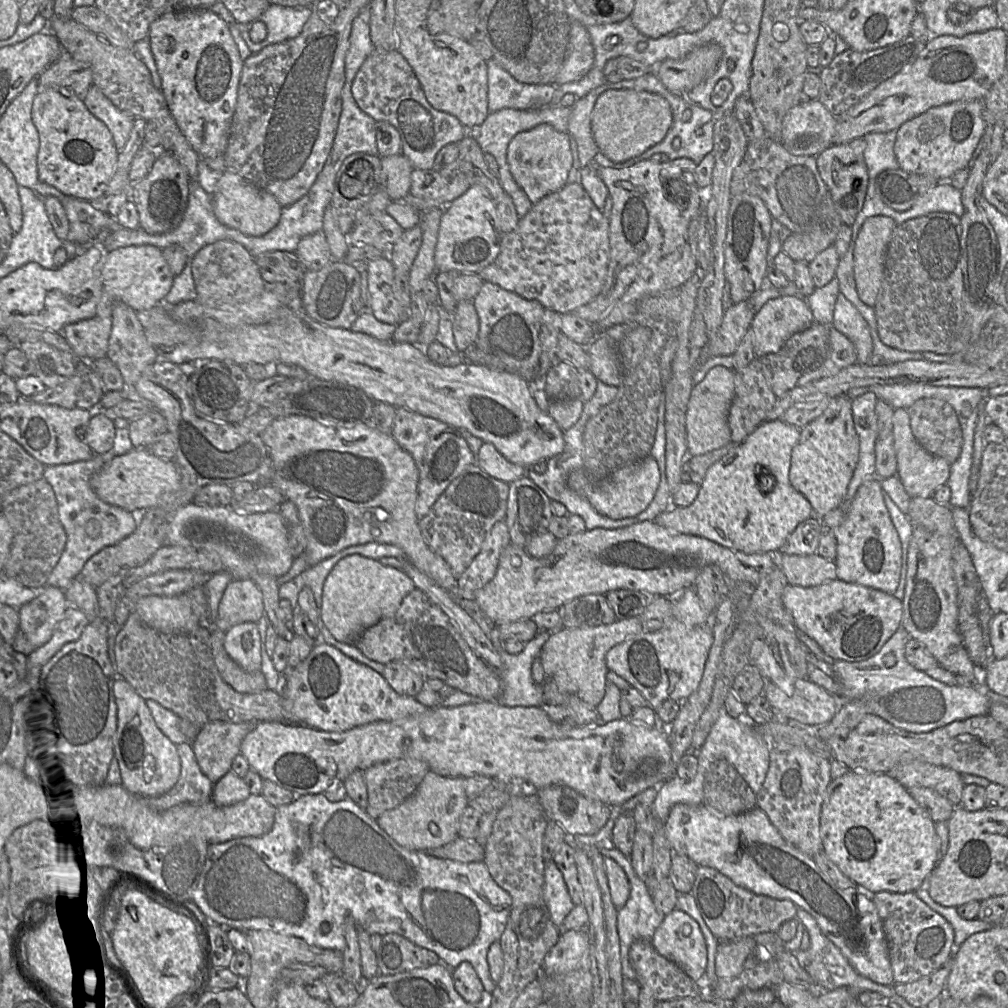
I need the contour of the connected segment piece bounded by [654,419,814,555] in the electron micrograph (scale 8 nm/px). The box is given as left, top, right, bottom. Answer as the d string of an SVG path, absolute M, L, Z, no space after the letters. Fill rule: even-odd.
M782 419L760 424L742 443L738 444L706 472L698 496L687 507L670 508L659 514L654 522L668 530L709 539L726 548L745 554L779 555L780 547L802 521L814 515L810 502L790 483L791 455L800 438L800 428ZM769 475L772 487L761 489L759 476Z

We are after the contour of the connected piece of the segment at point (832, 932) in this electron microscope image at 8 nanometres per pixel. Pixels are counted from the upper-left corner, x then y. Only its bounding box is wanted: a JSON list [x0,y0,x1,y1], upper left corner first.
[663,804,894,985]

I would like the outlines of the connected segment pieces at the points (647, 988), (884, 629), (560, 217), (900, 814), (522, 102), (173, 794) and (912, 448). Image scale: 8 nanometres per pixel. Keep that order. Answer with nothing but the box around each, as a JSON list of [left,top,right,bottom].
[[629,941,701,1002],[782,579,902,660],[477,182,610,314],[820,771,940,893],[486,59,555,113],[145,742,214,811],[892,408,950,497]]

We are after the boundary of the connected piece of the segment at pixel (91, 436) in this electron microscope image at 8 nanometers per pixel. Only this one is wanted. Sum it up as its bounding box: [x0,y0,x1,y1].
[80,415,117,455]

